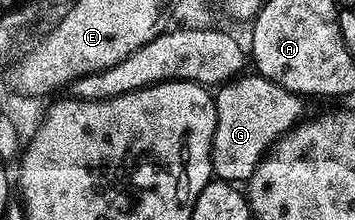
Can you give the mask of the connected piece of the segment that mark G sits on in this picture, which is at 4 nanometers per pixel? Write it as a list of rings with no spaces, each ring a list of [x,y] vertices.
[[[250,73],[250,78],[238,76],[216,91],[217,119],[213,137],[213,172],[220,181],[234,184],[248,183],[261,159],[289,130],[306,117],[302,95],[287,92],[279,84],[262,78],[260,74]]]

